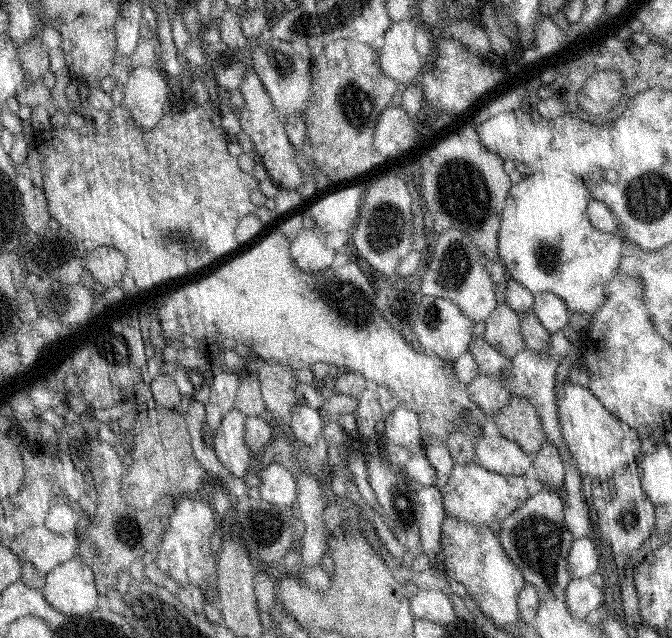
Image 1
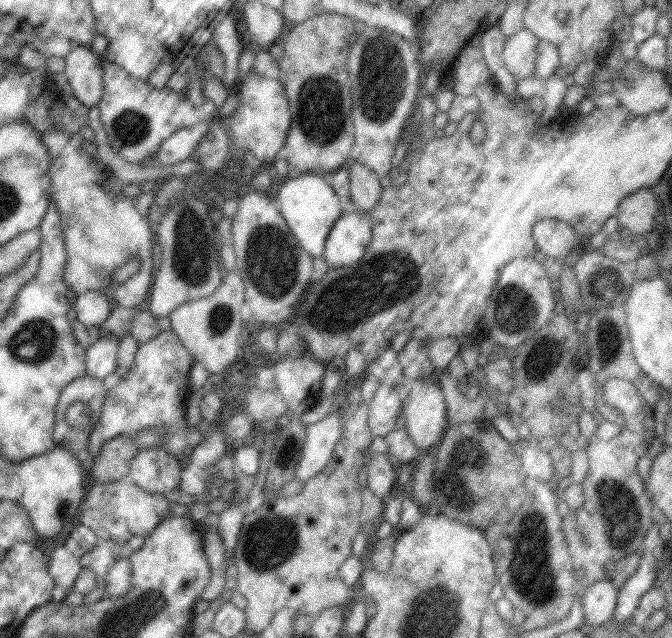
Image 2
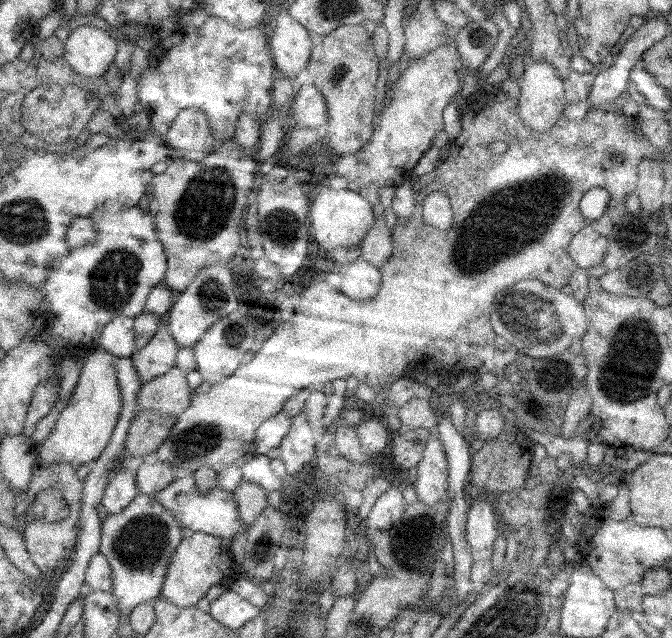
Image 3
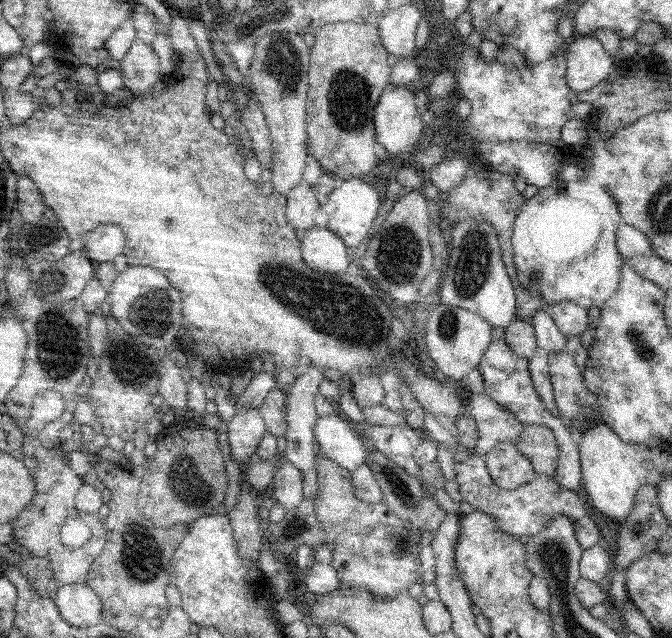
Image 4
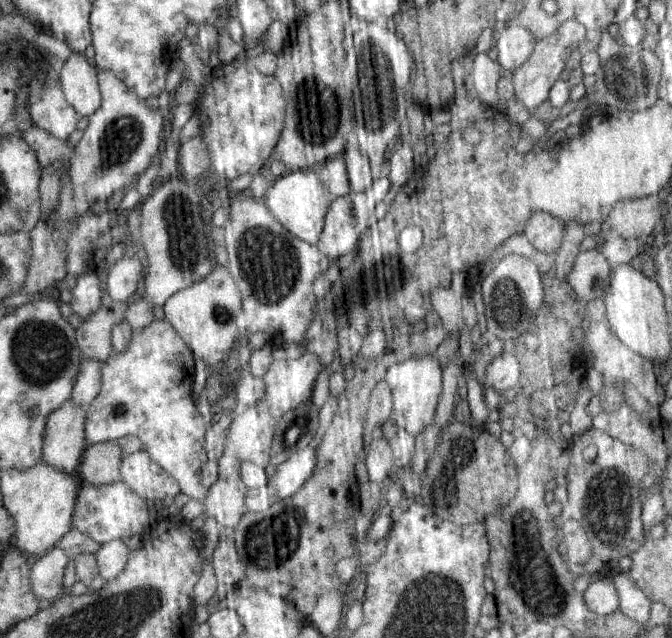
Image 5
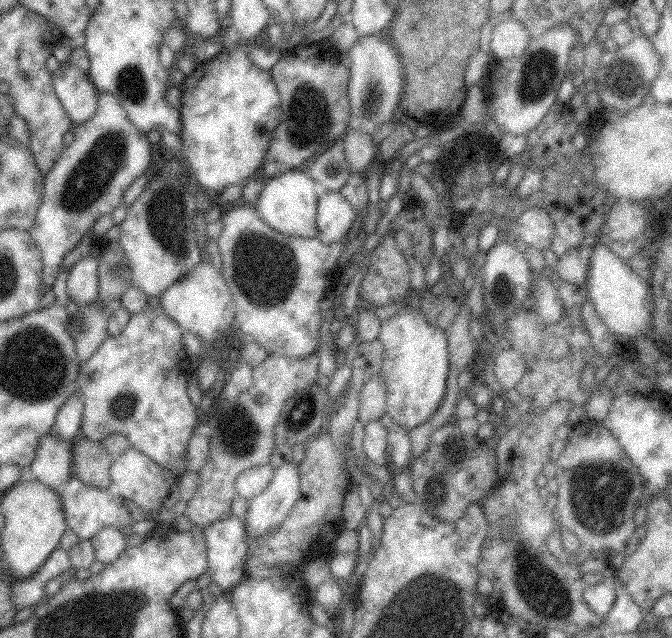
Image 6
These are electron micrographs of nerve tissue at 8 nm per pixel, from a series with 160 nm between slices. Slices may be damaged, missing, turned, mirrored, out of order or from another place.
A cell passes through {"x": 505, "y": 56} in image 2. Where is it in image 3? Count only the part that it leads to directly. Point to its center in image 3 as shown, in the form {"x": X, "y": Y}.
{"x": 541, "y": 102}

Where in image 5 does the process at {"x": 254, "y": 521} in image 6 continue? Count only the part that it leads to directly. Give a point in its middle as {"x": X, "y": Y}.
{"x": 288, "y": 479}

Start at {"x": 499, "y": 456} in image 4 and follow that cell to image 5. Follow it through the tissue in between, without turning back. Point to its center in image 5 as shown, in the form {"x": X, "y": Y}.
{"x": 138, "y": 472}

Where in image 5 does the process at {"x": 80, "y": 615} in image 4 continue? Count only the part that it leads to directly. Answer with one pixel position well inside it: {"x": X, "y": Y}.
{"x": 601, "y": 597}

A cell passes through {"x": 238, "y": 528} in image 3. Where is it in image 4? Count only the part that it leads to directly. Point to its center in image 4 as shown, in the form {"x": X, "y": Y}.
{"x": 526, "y": 512}

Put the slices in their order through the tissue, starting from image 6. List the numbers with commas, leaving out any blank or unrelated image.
6, 5, 2, 4, 1, 3

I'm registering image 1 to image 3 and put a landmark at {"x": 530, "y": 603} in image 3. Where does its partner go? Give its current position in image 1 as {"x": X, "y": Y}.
{"x": 132, "y": 589}

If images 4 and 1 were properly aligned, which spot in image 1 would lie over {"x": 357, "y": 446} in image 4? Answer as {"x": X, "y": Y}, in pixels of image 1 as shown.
{"x": 347, "y": 430}

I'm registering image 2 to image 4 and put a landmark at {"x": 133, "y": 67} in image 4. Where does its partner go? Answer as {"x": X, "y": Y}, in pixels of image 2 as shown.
{"x": 538, "y": 67}

